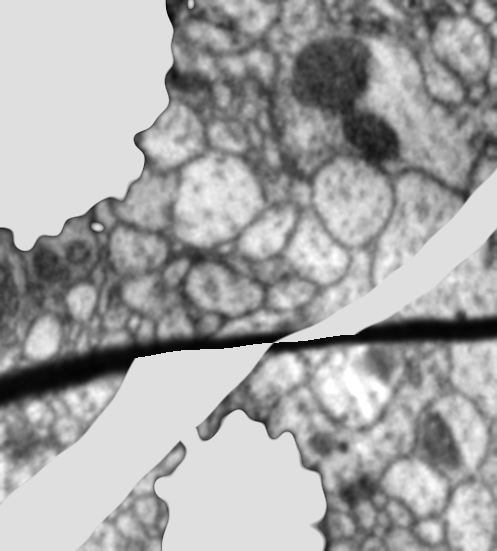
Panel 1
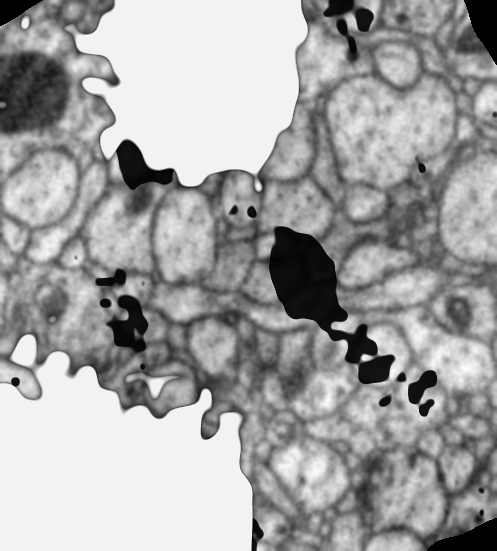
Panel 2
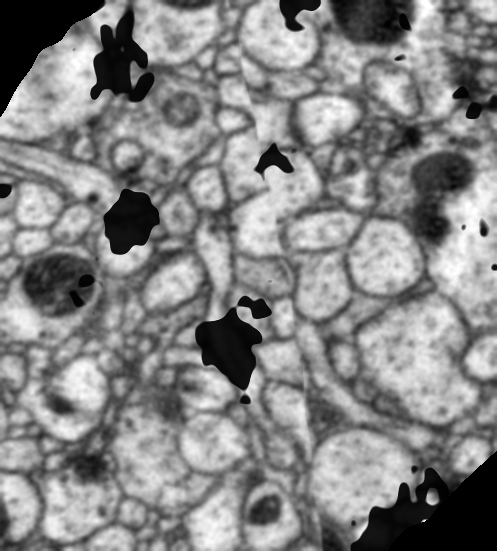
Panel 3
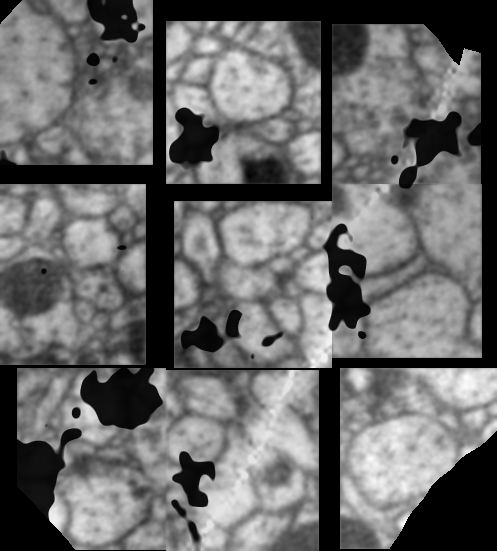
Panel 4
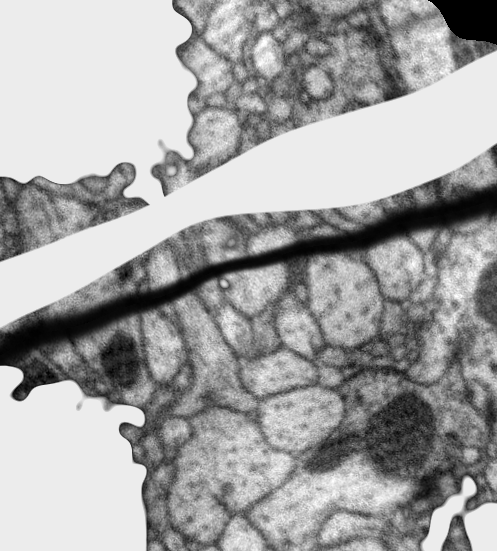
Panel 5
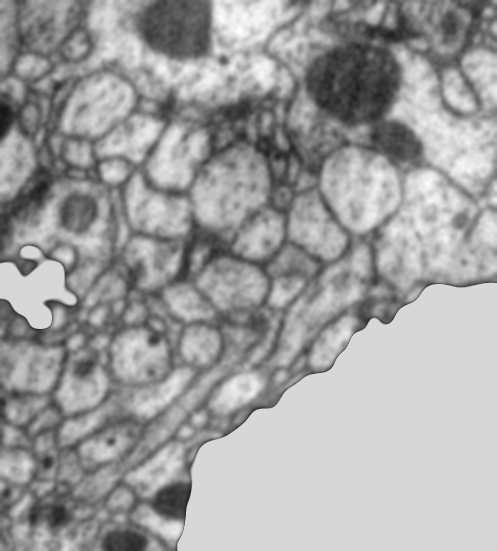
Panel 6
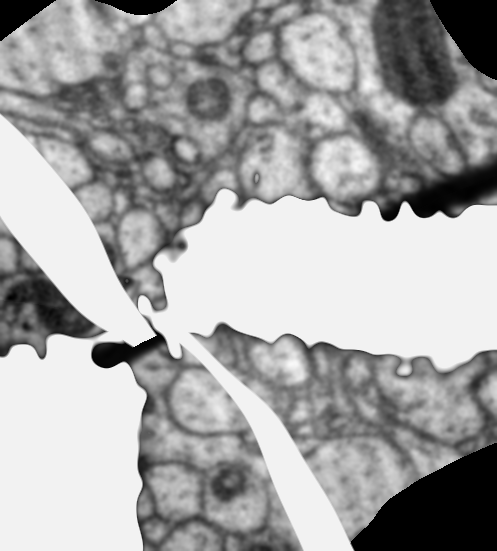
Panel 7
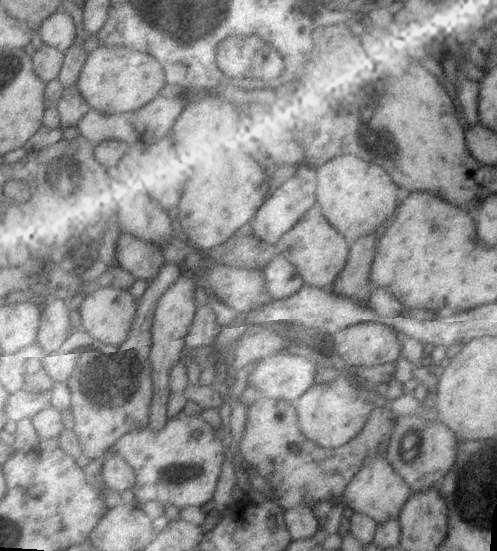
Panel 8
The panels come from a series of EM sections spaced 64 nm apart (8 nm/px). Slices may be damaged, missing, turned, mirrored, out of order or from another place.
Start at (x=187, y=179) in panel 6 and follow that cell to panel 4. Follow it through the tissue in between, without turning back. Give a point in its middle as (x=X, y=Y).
(x=311, y=155)

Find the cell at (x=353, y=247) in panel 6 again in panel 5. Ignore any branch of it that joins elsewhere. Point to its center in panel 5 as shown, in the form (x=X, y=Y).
(x=215, y=384)

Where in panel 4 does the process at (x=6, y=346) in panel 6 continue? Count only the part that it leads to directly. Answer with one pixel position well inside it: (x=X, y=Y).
(x=4, y=216)

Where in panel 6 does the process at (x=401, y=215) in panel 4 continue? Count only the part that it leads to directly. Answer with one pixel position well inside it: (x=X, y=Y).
(x=362, y=187)

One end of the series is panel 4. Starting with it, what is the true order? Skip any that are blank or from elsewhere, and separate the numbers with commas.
4, 2, 3, 8, 7, 1, 5, 6

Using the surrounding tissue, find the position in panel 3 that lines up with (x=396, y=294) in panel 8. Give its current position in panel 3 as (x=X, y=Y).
(x=361, y=365)

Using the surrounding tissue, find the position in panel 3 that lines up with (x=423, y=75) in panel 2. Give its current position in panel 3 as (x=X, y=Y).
(x=482, y=378)

